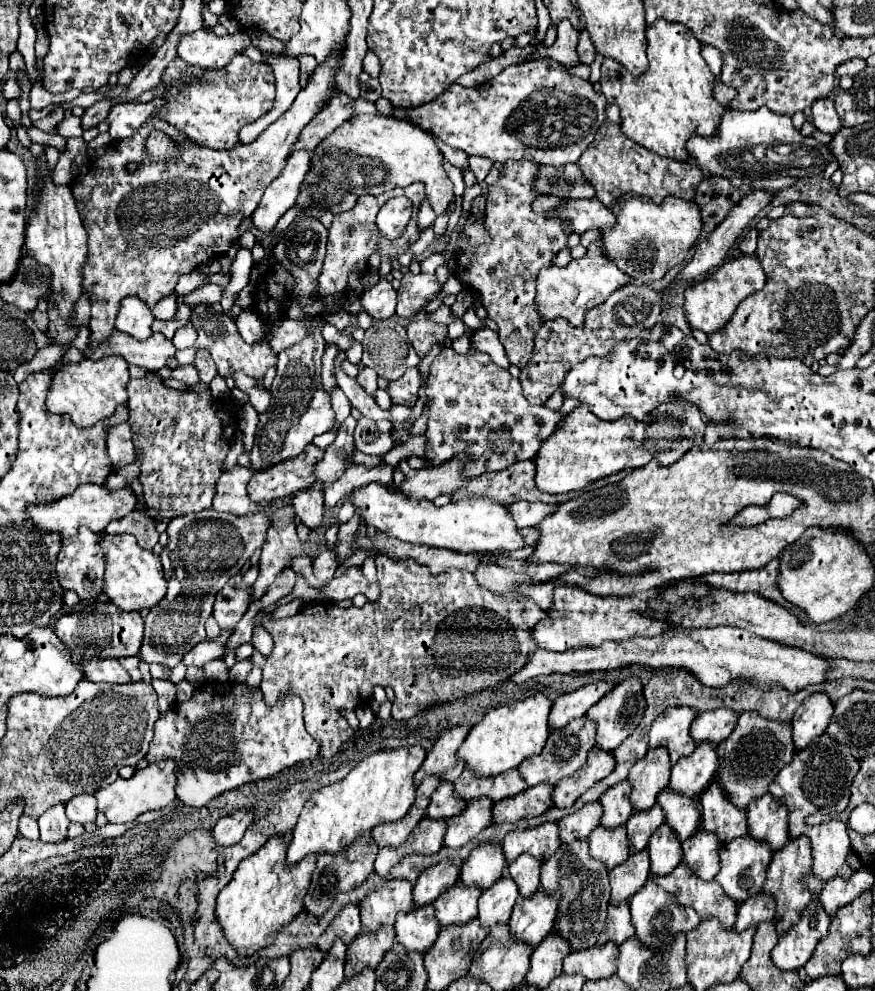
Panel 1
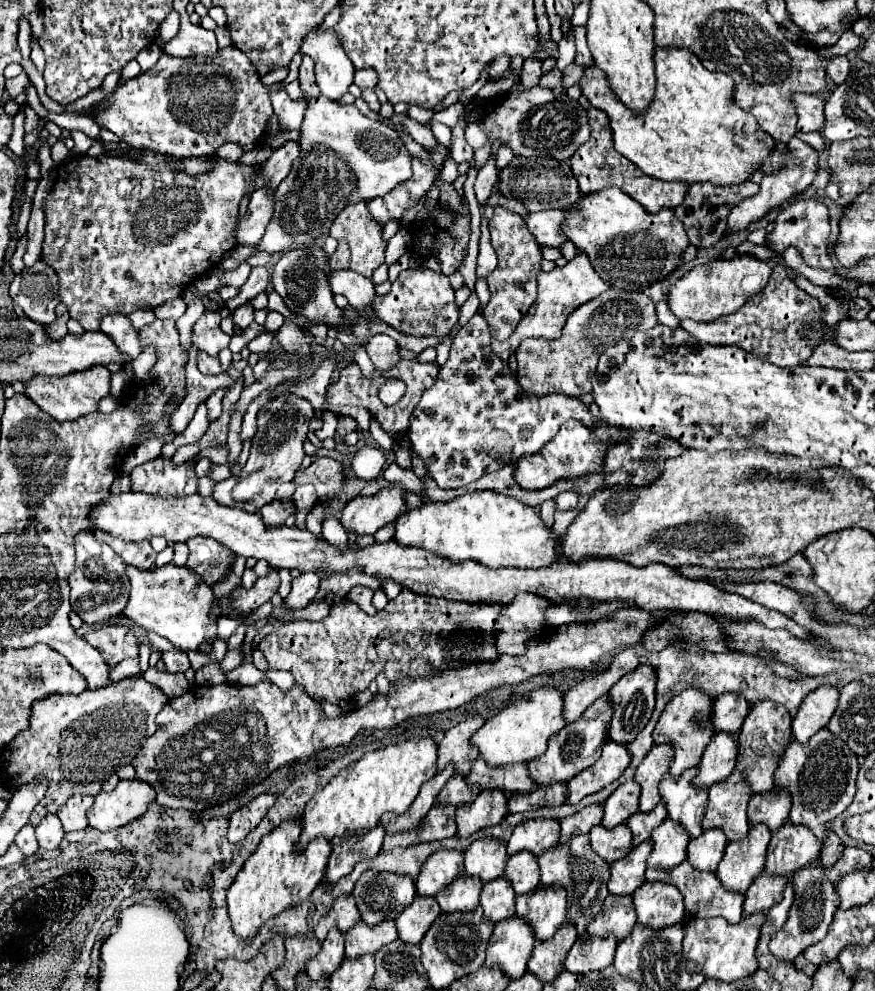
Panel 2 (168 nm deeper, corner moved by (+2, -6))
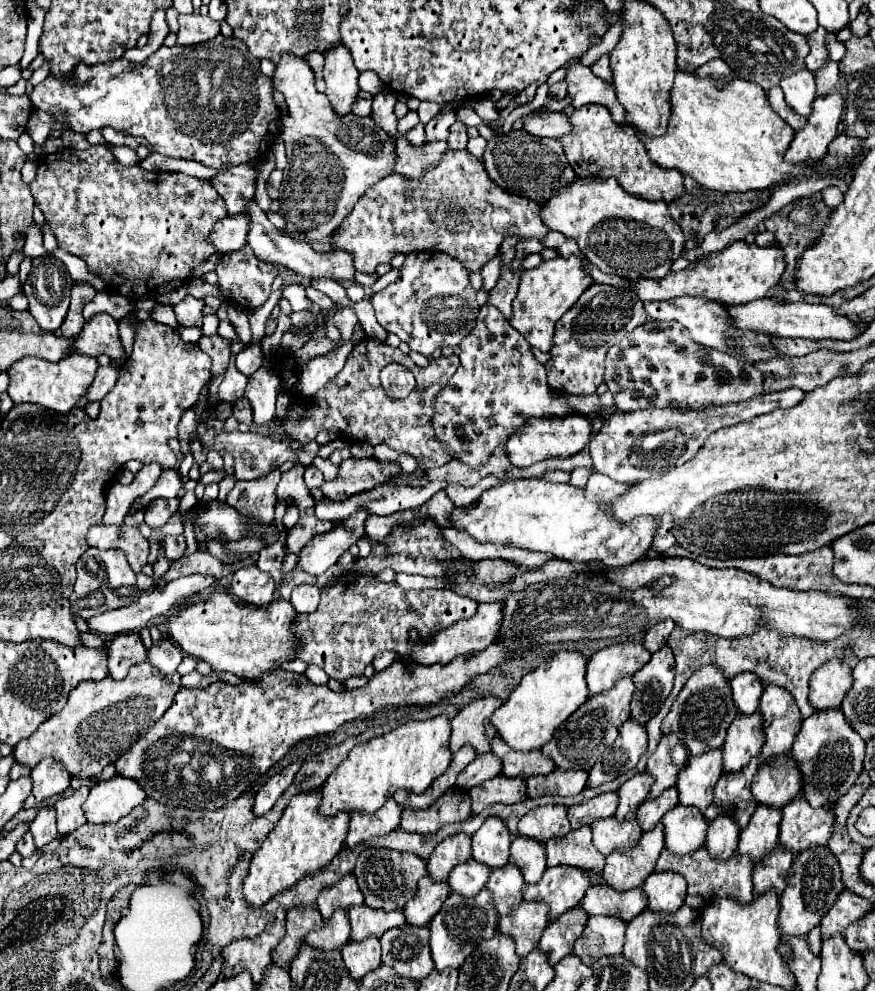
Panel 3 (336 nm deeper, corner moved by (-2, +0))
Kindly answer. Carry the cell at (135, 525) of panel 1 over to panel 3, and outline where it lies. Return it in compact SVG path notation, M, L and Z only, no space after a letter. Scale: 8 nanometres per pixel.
M94 525L88 531L88 545L100 549L124 549L134 573L148 563L148 541L130 525Z

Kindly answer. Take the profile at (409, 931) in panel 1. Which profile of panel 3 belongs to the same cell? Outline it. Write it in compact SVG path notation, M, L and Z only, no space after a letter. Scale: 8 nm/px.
M422 877L418 883L418 893L404 905L406 923L416 927L426 927L430 919L438 913L442 903L448 899L450 889L446 883L430 881L430 877Z

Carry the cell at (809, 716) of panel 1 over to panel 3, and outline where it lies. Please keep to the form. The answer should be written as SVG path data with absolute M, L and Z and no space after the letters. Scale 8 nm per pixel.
M828 661L810 679L810 695L808 701L814 711L836 709L846 693L850 691L852 677L850 667L842 665L842 661Z

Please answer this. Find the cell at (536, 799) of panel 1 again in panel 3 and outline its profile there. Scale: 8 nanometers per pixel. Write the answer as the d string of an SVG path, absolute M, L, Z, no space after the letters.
M554 769L546 777L530 777L526 779L526 795L528 797L544 797L544 795L578 795L586 785L586 771L562 771Z

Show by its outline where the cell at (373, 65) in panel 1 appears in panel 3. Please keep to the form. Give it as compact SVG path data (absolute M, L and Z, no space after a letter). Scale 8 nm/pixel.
M362 71L358 83L360 83L360 89L362 91L368 91L372 95L376 95L376 93L382 91L382 81L376 77L374 71Z

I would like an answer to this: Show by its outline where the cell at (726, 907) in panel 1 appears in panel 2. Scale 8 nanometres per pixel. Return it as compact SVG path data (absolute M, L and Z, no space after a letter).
M688 861L680 863L680 867L674 867L674 869L648 867L646 881L662 881L662 883L670 883L670 885L678 887L678 891L684 895L684 907L686 907L688 915L694 919L698 919L698 917L724 917L728 923L738 923L742 919L744 895L738 895L734 891L726 891L726 887L722 887L716 873L698 871Z

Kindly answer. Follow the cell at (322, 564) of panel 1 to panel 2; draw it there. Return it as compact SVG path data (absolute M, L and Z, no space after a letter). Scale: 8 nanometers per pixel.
M300 573L292 581L292 591L284 599L284 605L292 611L300 611L300 609L308 607L318 593L318 585L320 585L320 579L316 573Z

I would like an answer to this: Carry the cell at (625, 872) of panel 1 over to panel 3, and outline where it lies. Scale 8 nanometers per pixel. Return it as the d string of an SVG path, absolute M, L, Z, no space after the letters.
M656 825L644 833L640 843L630 853L610 853L604 865L604 883L616 891L636 889L654 873L656 859L664 849L664 827Z

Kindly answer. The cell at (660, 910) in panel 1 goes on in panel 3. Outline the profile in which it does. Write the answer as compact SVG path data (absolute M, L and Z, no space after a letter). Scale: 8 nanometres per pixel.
M666 871L666 873L652 873L642 891L648 897L648 909L654 913L674 913L684 905L686 897L686 881L682 875Z

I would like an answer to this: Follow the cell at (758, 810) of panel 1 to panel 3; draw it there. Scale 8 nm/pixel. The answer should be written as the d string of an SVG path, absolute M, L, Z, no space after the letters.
M790 755L762 765L752 781L752 795L756 803L782 809L788 805L802 787L802 777L798 777L798 767Z

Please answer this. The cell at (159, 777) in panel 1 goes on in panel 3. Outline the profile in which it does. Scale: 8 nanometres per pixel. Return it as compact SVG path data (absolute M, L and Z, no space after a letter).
M116 775L92 787L82 809L88 823L116 823L134 807L142 805L144 799L146 791L138 785L136 779Z

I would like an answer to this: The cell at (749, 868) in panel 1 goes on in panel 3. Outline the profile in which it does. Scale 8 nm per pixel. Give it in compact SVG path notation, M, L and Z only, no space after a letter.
M758 805L748 827L740 833L738 853L748 855L754 863L770 855L778 847L778 825L782 813L778 809L766 809Z

